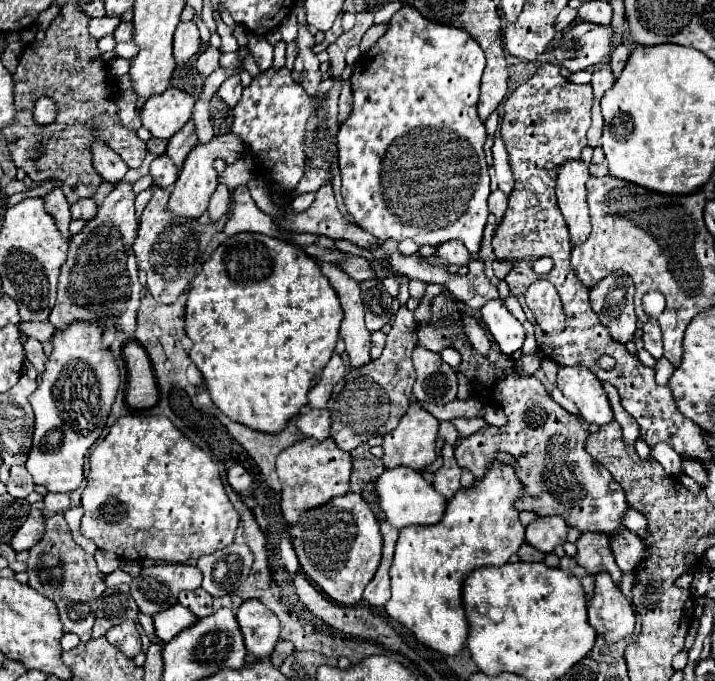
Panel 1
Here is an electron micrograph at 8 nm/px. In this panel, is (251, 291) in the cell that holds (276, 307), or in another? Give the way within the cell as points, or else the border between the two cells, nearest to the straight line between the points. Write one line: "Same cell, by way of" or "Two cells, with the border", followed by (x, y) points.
Same cell, by way of (265, 295)

